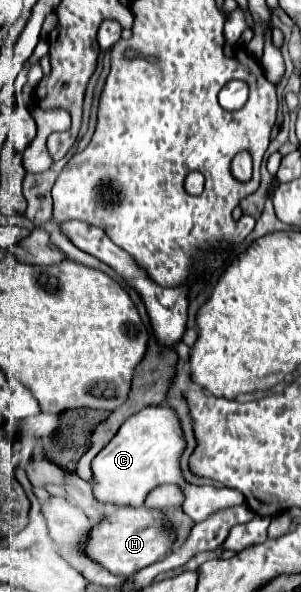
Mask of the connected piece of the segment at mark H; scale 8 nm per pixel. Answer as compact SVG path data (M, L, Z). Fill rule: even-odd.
M110 508L102 520L88 532L82 552L116 576L132 576L134 572L164 558L172 548L172 532L164 524L162 514L150 508Z

